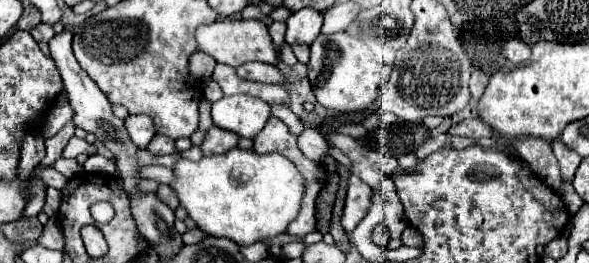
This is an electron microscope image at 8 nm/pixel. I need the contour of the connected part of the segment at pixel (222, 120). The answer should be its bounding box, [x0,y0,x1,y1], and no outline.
[213,95,271,139]

